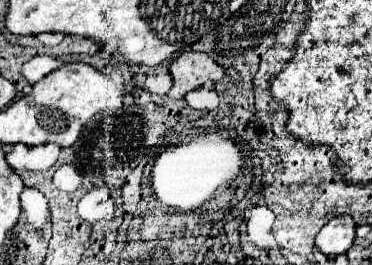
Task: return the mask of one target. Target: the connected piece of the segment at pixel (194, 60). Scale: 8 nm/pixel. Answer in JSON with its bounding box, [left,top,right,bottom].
[167,52,225,98]

